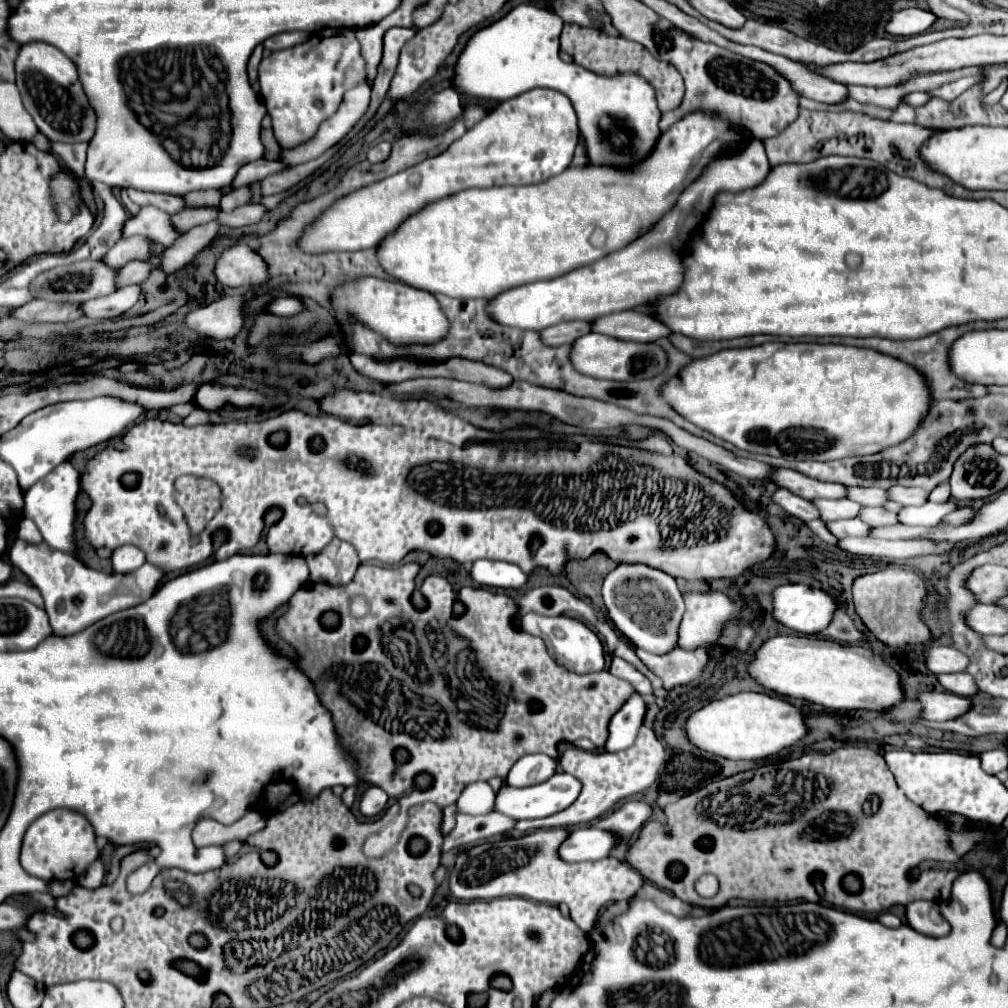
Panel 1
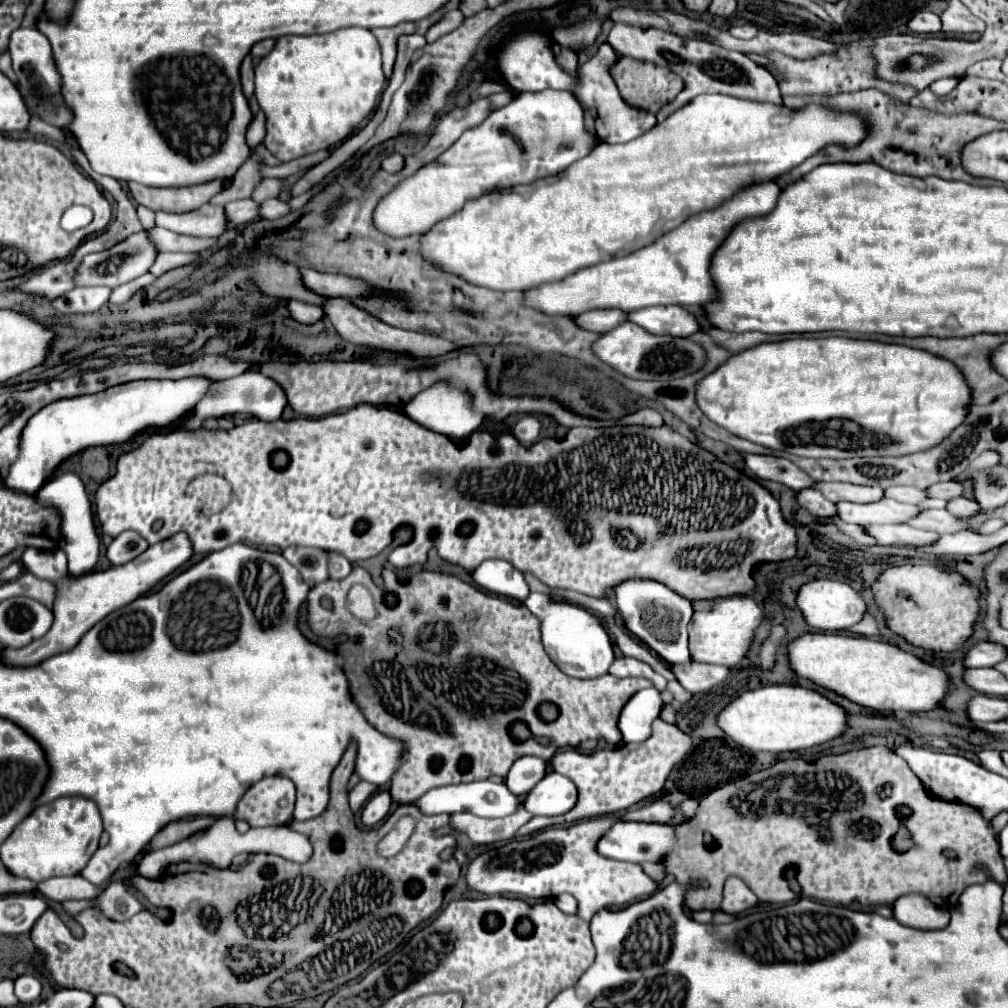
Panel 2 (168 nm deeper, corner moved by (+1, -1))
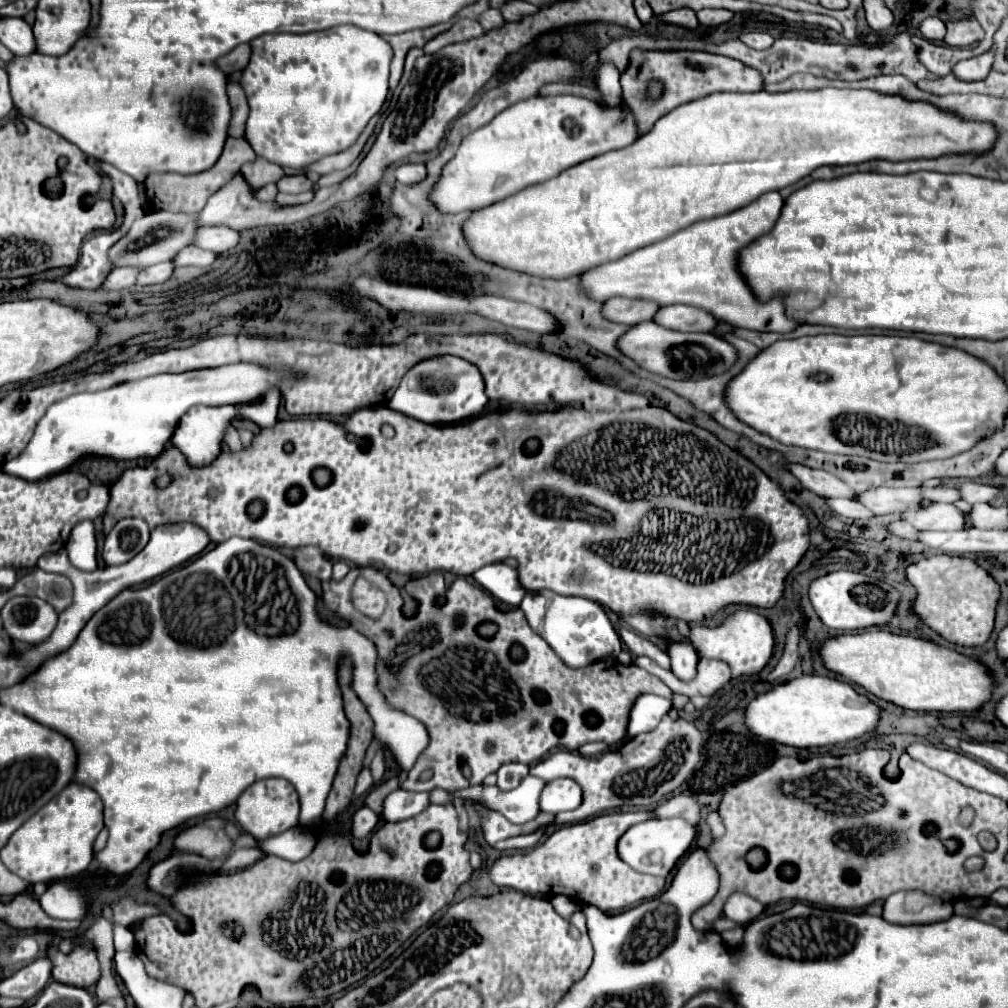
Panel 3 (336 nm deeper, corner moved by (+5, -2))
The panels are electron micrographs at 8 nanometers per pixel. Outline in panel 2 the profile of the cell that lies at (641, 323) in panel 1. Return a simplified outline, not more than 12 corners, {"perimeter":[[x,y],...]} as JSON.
{"perimeter":[[647,307],[629,321],[655,335],[689,337],[699,321],[685,307]]}

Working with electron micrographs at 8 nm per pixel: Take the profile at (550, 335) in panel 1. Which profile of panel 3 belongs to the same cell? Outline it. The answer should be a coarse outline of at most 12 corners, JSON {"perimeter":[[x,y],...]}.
{"perimeter":[[611,298],[603,304],[603,318],[635,326],[651,320],[659,306]]}

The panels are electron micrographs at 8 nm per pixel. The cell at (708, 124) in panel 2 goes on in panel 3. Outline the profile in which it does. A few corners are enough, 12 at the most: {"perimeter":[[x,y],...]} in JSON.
{"perimeter":[[873,90],[713,92],[481,210],[487,264],[569,278],[819,166],[981,154]]}

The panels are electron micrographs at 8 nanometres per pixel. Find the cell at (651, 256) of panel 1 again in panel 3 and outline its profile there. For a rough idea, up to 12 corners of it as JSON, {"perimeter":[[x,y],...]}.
{"perimeter":[[781,194],[699,220],[583,272],[595,302],[687,304],[739,328],[791,332],[759,304],[737,252],[773,228]]}

